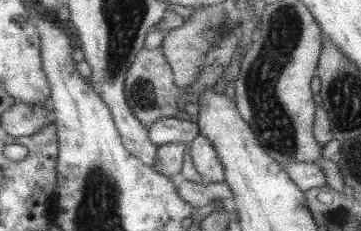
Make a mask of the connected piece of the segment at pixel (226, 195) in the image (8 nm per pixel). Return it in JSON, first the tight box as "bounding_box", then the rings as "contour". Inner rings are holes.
{"bounding_box":[172,176,232,209],"contour":[[[178,176],[172,179],[172,182],[176,185],[178,196],[194,205],[195,209],[209,204],[212,199],[224,199],[227,202],[232,195],[226,182],[194,183]]]}

